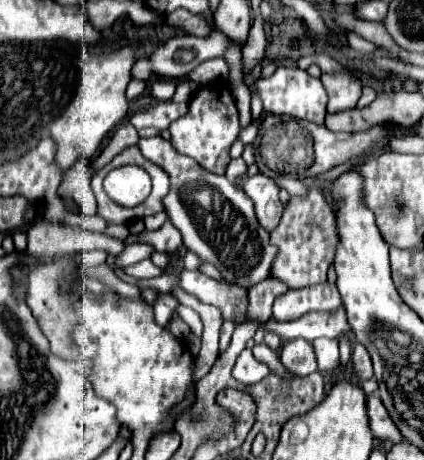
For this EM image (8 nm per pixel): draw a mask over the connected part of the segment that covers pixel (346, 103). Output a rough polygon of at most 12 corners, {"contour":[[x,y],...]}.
{"contour":[[323,74],[327,112],[355,108],[361,80],[349,74]]}

